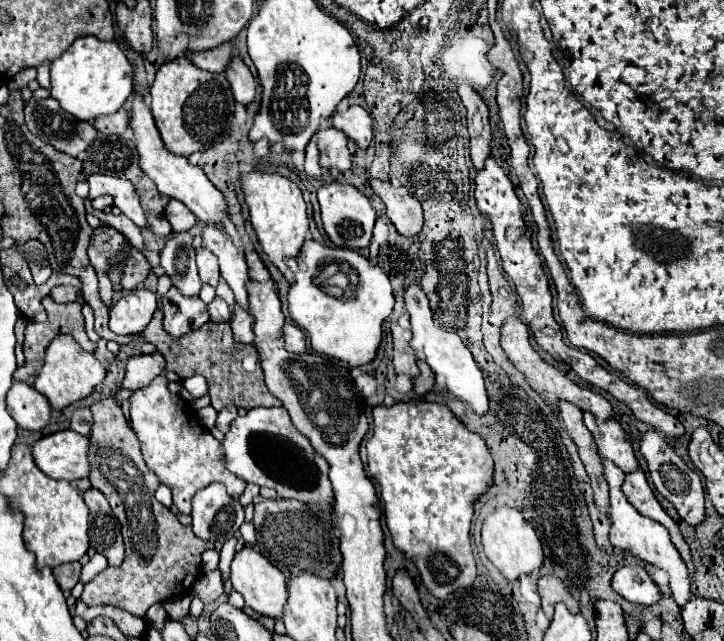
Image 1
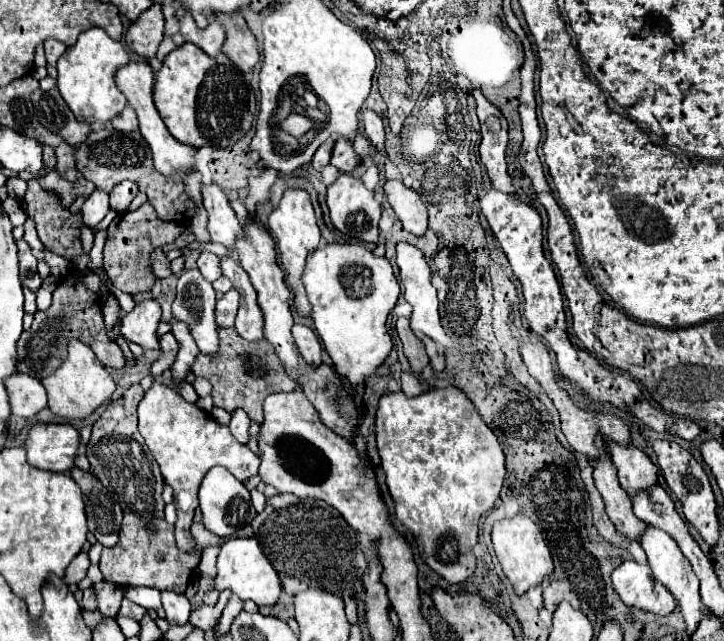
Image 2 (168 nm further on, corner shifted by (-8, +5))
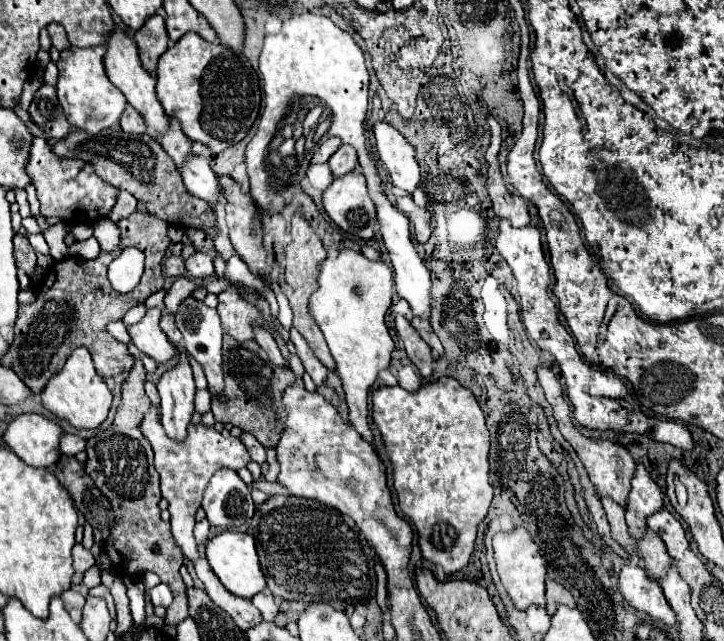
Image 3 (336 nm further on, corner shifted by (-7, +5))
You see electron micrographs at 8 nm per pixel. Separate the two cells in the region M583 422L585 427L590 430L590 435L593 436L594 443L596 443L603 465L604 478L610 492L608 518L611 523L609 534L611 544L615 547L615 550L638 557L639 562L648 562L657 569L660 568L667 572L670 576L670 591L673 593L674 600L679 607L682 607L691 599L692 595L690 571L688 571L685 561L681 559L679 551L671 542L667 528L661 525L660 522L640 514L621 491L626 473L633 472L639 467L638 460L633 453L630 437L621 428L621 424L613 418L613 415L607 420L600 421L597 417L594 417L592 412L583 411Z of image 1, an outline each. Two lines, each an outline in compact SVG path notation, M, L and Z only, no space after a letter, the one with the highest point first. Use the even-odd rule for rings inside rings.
M583 411L583 422L594 438L600 457L621 468L623 473L633 472L639 467L632 441L613 415L600 421L592 412Z
M601 457L601 461L604 470L604 478L605 481L607 481L608 490L610 492L608 518L611 523L609 534L611 544L615 547L615 550L638 557L639 562L648 562L648 564L652 564L657 569L660 568L667 572L670 576L670 591L673 593L674 600L679 607L682 607L691 599L692 595L690 571L688 571L685 561L681 559L679 551L677 551L677 548L675 548L673 542L671 542L667 528L661 525L660 522L643 516L629 503L625 494L621 491L626 473L623 473L621 468L610 463L610 461L605 458Z

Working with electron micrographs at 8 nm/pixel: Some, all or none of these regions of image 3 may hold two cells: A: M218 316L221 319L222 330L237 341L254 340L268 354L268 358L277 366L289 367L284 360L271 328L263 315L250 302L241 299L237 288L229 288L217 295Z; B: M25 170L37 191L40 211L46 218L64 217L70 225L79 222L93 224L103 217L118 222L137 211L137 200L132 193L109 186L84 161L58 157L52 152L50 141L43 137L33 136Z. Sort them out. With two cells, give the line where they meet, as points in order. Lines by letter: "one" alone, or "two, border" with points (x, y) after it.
A: two, border (270, 330), (254, 322), (250, 326), (253, 339)
B: two, border (118, 189), (113, 203), (107, 216)

